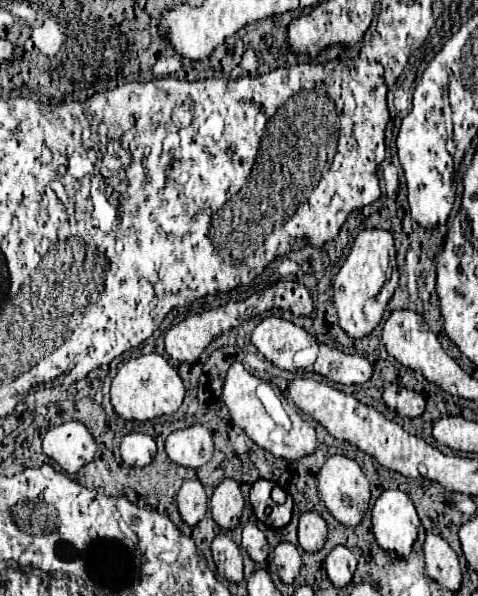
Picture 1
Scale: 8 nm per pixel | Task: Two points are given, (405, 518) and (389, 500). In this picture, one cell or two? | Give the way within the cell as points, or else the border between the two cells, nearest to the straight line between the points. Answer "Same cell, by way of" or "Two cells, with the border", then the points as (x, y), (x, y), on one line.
Same cell, by way of (401, 506)

